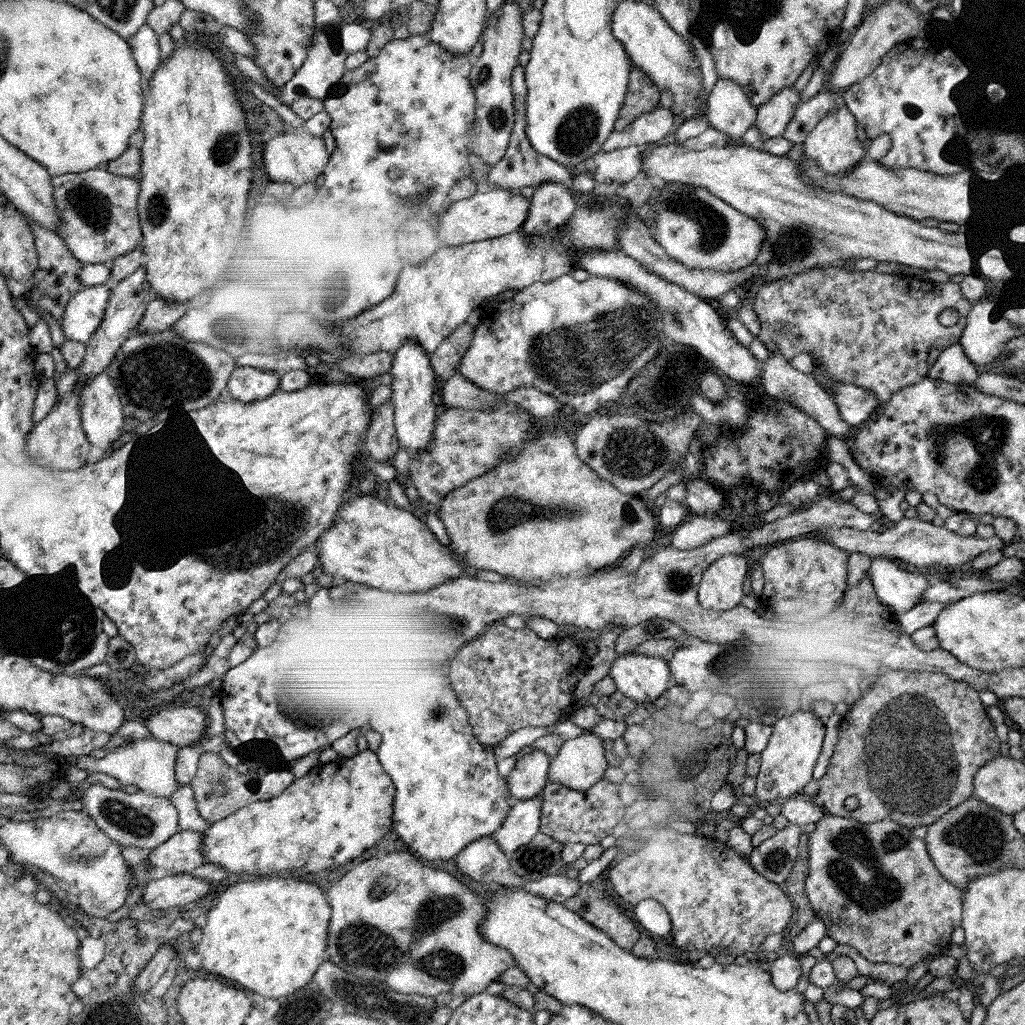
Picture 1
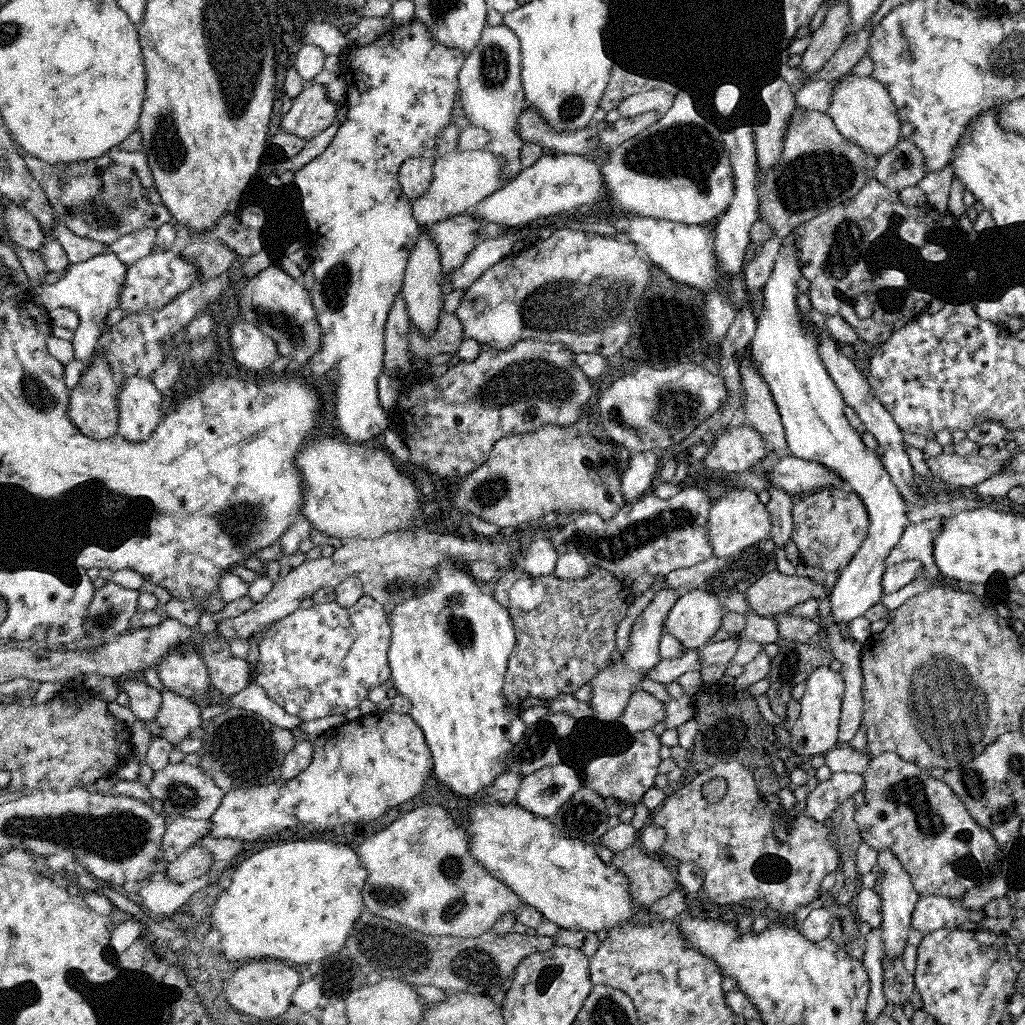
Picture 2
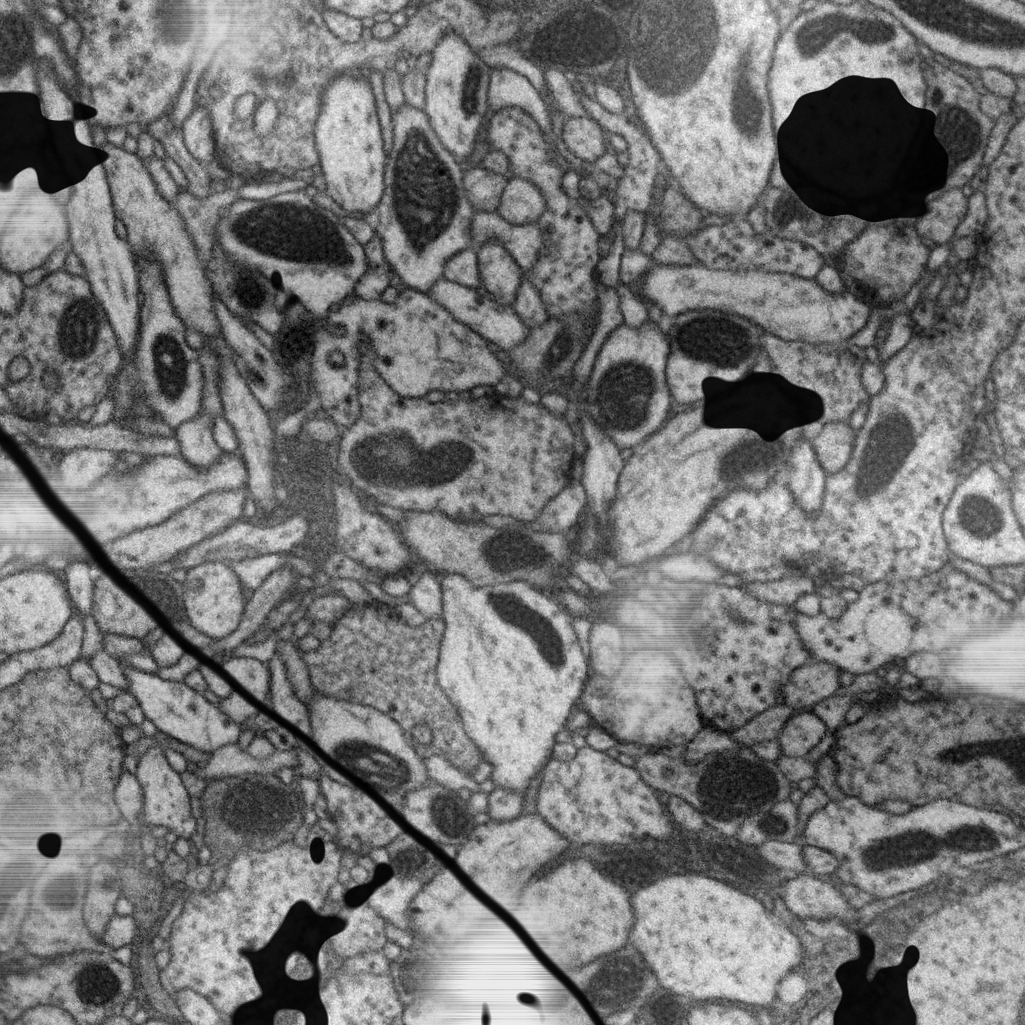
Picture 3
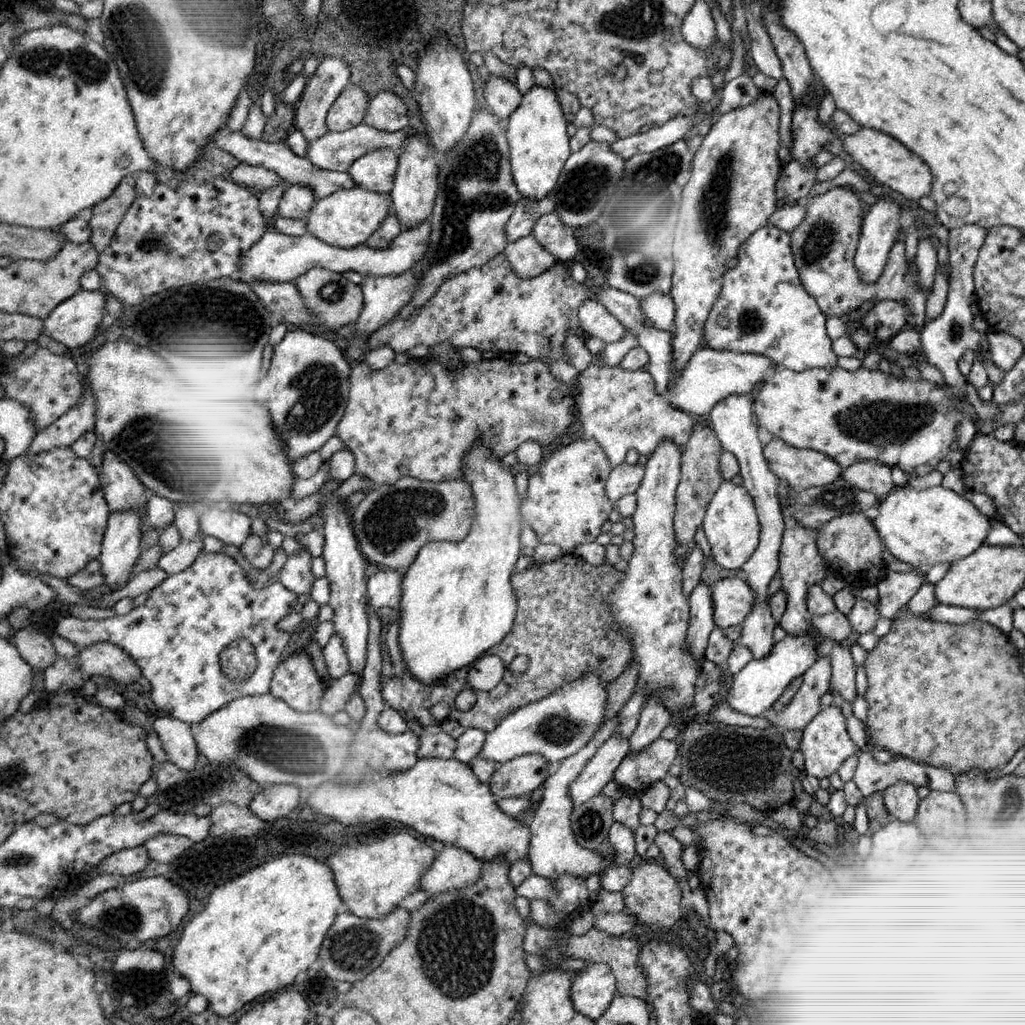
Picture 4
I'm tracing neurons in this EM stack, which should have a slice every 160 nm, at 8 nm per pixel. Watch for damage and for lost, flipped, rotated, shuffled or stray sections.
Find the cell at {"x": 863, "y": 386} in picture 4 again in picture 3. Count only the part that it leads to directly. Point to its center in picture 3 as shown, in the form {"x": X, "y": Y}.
{"x": 114, "y": 506}

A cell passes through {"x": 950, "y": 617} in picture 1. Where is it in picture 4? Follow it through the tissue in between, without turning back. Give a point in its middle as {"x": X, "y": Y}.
{"x": 936, "y": 525}

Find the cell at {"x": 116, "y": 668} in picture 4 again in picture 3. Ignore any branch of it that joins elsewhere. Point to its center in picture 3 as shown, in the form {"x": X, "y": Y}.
{"x": 808, "y": 685}

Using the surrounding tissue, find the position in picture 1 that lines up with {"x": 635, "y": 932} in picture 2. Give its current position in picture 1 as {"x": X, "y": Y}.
{"x": 583, "y": 983}

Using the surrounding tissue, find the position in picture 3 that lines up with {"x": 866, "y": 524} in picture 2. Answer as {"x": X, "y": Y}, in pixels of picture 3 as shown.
{"x": 98, "y": 591}

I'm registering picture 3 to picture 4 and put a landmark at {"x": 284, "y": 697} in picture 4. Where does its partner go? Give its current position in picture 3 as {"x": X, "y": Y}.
{"x": 683, "y": 716}

